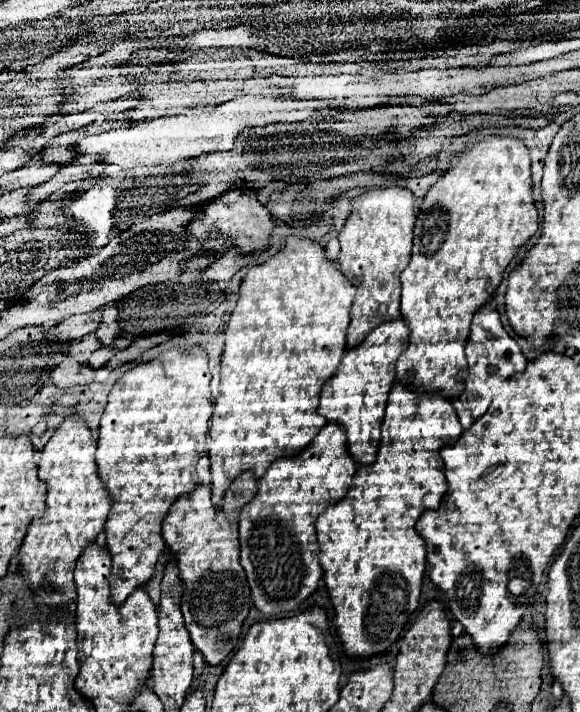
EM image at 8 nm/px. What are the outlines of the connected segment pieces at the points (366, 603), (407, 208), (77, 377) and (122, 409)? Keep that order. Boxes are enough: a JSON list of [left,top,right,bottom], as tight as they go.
[[316,381,462,659],[338,189,416,349],[50,357,94,389],[96,347,212,605]]

